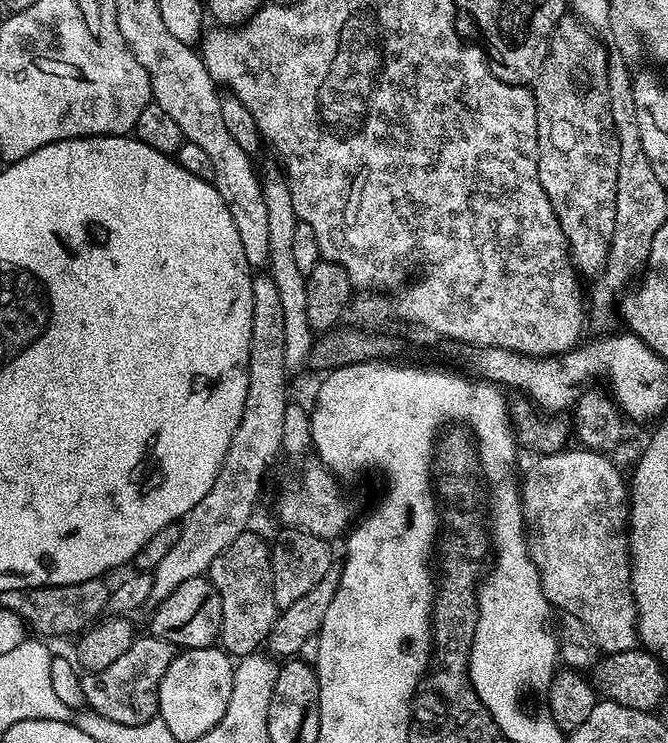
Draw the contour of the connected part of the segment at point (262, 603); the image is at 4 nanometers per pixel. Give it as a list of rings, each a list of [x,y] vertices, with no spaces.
[[[252,531],[238,534],[238,538],[214,558],[206,573],[222,602],[219,643],[233,658],[259,653],[278,615],[272,581],[272,550],[267,539],[264,541]]]

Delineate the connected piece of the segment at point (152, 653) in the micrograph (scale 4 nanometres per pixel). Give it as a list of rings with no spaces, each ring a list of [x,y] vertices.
[[[144,634],[144,637],[133,639],[130,650],[122,654],[106,670],[97,672],[84,672],[80,677],[82,691],[85,695],[85,705],[91,711],[102,714],[102,718],[110,718],[110,722],[122,722],[124,726],[138,726],[150,722],[158,716],[160,711],[160,683],[170,666],[172,659],[176,657],[177,647],[175,644],[166,642],[162,638],[151,634]]]

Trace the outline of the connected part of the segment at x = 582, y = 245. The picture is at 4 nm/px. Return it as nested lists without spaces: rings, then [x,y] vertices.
[[[568,14],[559,20],[555,30],[552,31],[552,41],[548,43],[548,57],[534,81],[534,95],[536,97],[536,117],[538,118],[538,178],[542,182],[542,190],[546,190],[546,198],[550,198],[550,206],[554,206],[554,214],[562,226],[562,234],[568,243],[568,254],[572,257],[572,267],[577,273],[585,277],[599,277],[604,270],[604,263],[610,254],[610,238],[614,238],[614,206],[618,194],[618,158],[620,147],[618,146],[618,134],[614,126],[614,118],[610,114],[610,90],[608,89],[608,57],[609,49],[604,49],[604,44],[599,35],[593,32],[587,24],[575,16]]]

